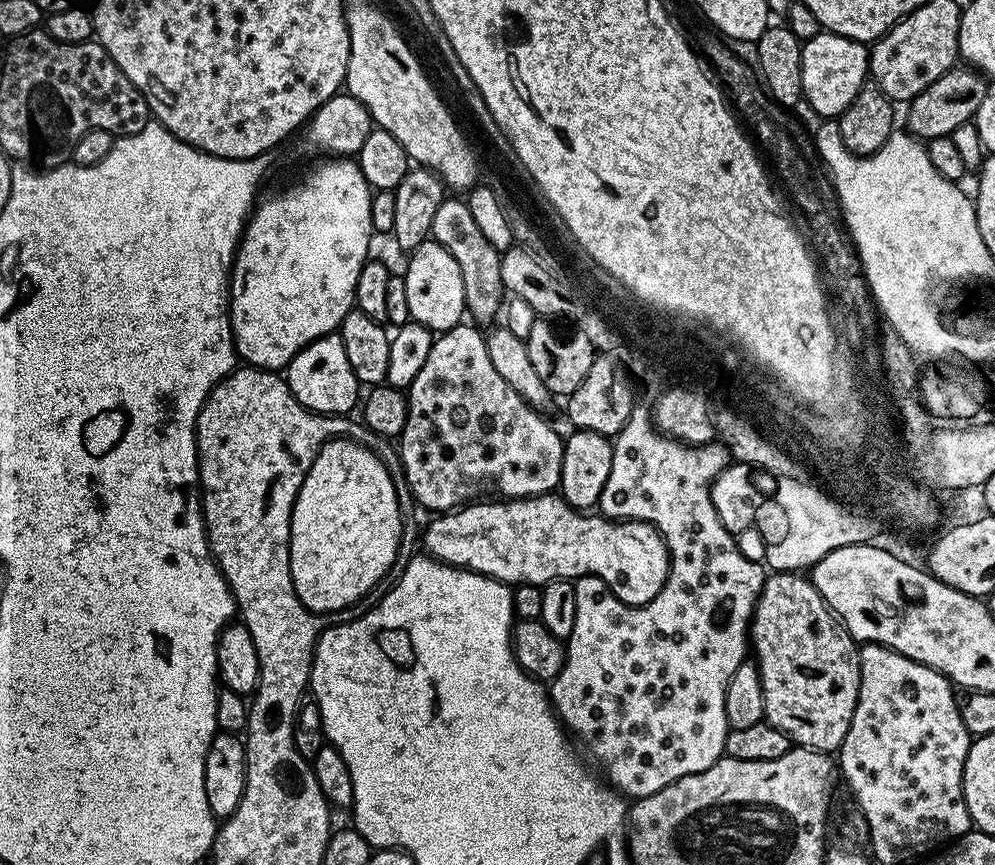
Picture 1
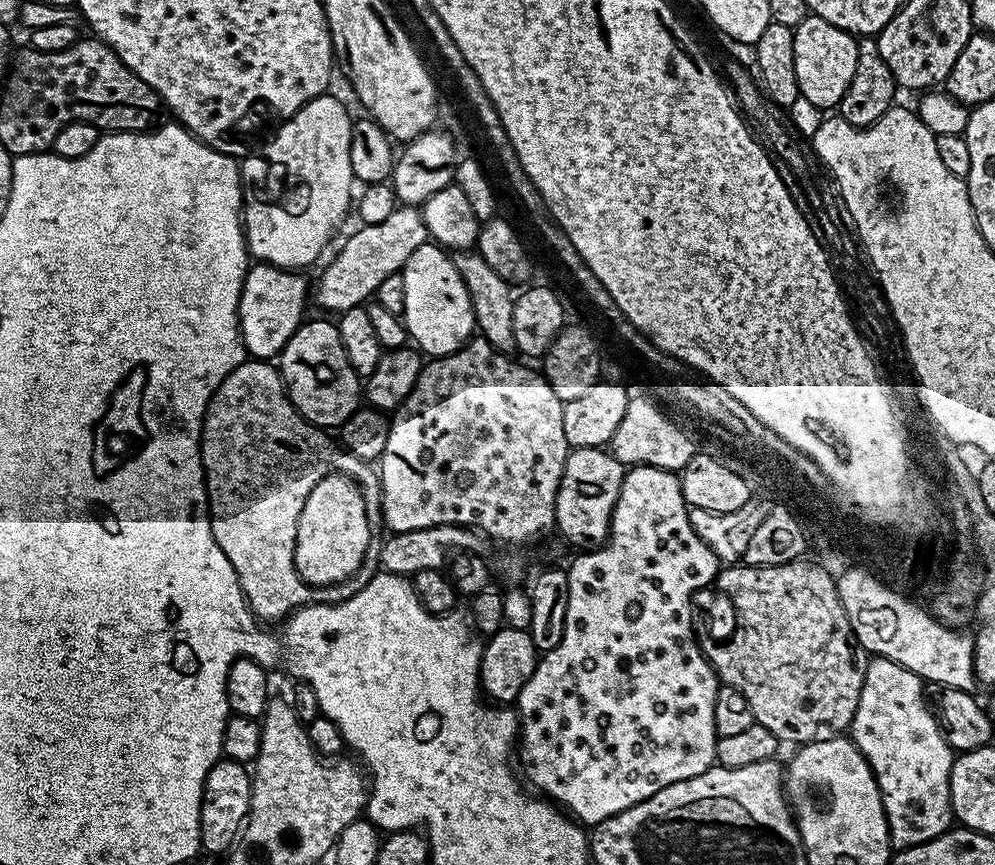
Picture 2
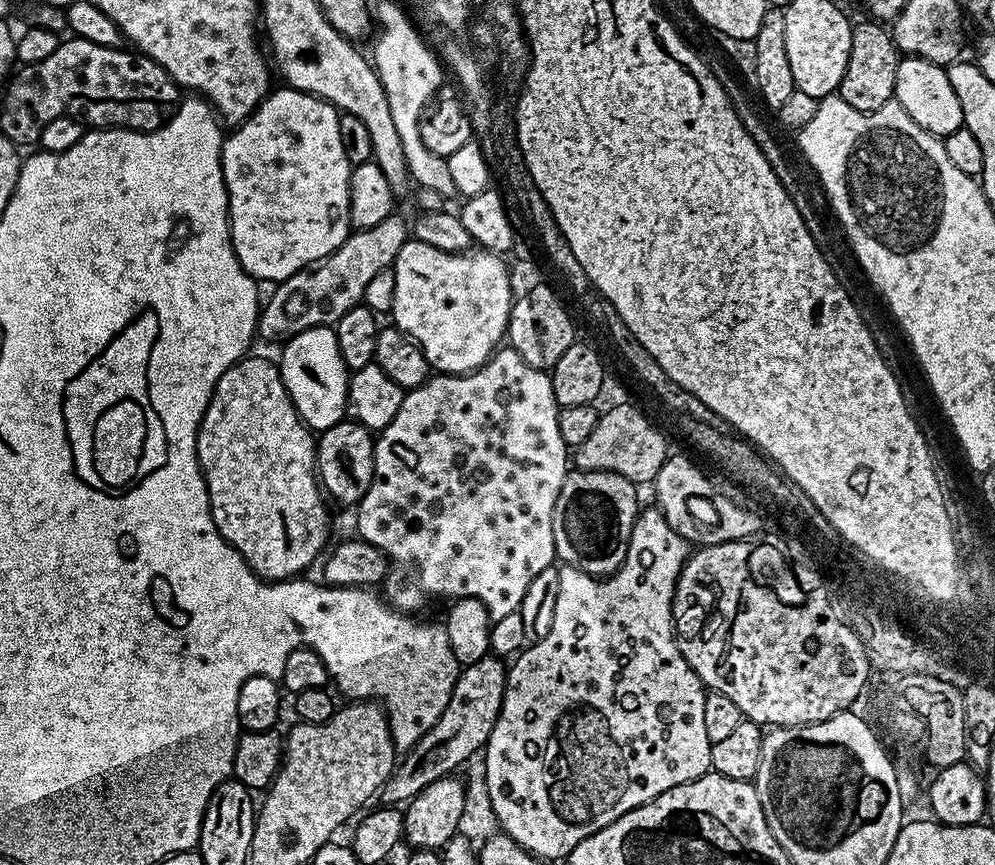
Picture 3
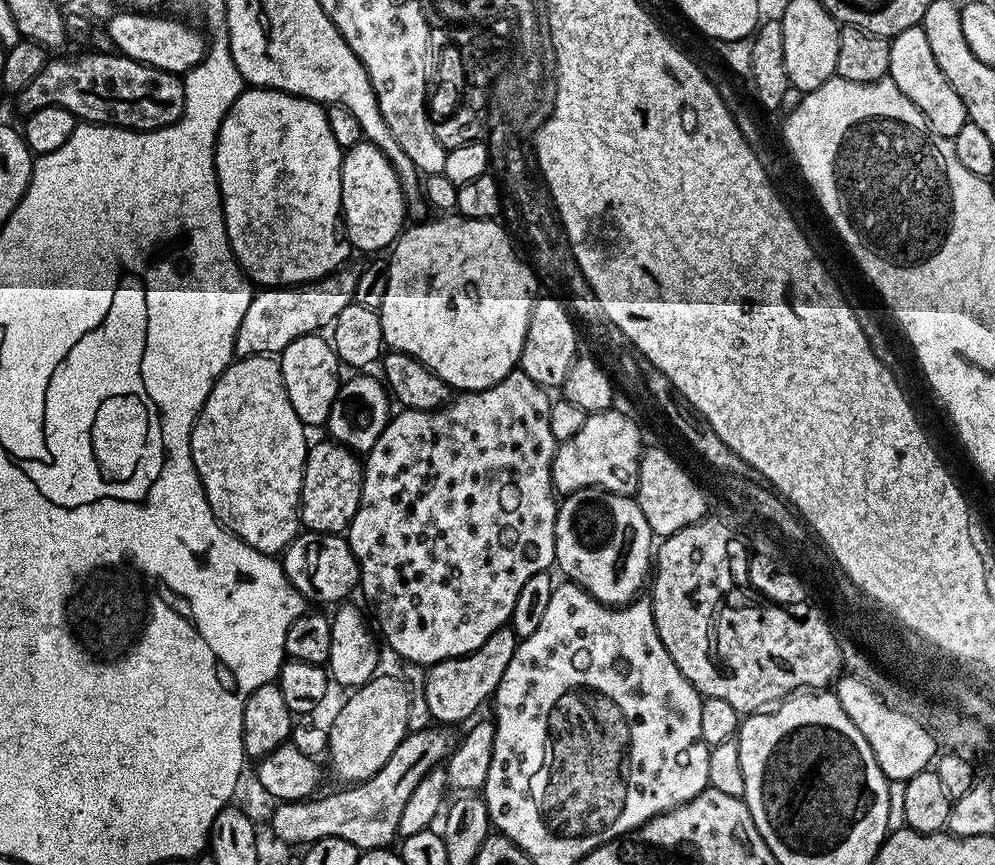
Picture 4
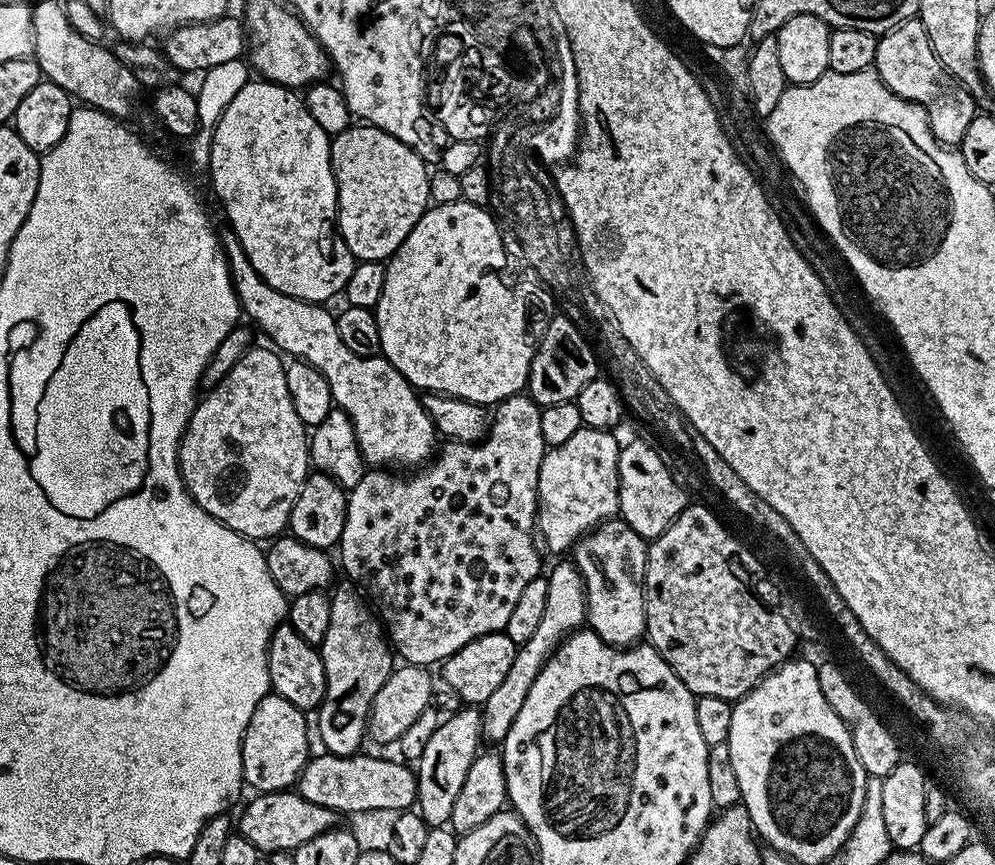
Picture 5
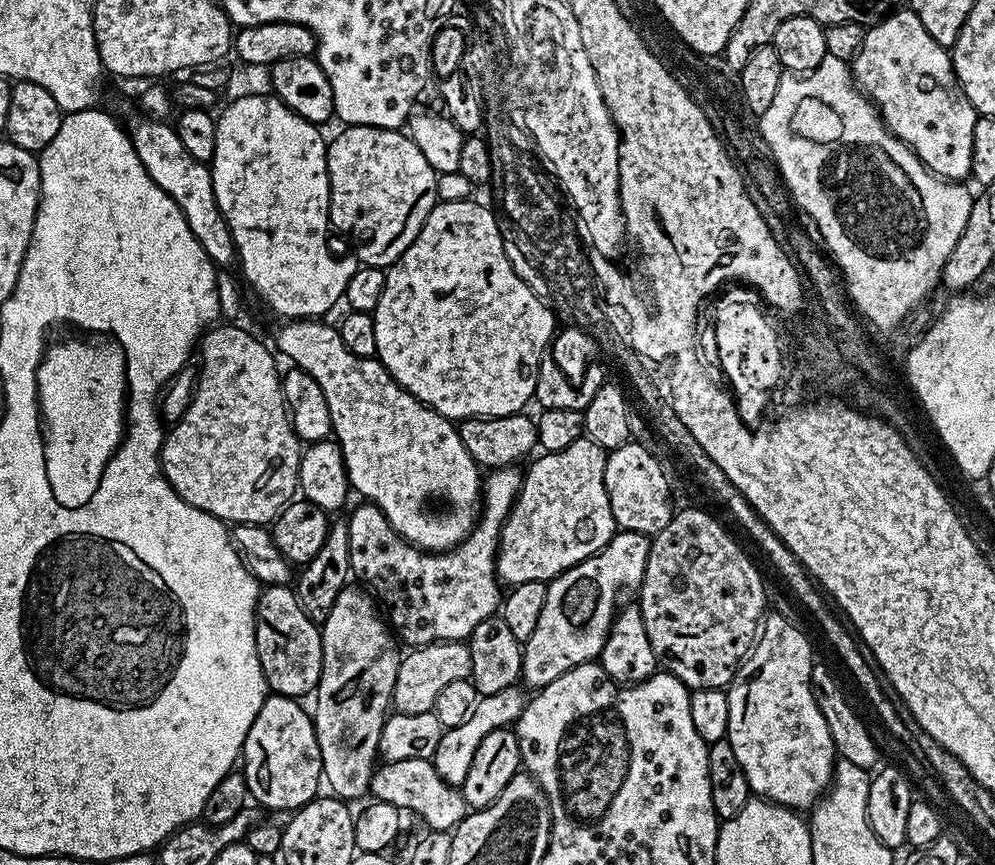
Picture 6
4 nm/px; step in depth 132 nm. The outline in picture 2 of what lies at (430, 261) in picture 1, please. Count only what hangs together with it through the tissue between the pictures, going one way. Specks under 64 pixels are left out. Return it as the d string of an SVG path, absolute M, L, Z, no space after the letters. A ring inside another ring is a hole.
M429 242L418 246L402 269L406 282L406 306L402 317L411 343L425 357L435 358L457 352L473 339L476 315L463 278L452 264L452 257L441 245Z

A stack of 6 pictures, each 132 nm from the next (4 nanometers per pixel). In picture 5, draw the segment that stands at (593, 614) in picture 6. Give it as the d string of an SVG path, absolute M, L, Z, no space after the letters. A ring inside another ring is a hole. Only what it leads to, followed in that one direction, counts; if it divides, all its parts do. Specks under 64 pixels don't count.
M575 563L554 565L552 573L547 573L546 579L546 611L542 613L542 622L538 622L538 630L534 630L534 635L525 644L517 647L514 663L510 665L506 679L482 705L480 731L485 741L503 742L506 734L510 734L510 726L514 726L514 718L518 718L518 710L522 710L522 702L526 702L526 694L530 694L530 686L534 678L538 678L542 666L552 657L561 640L585 623L588 615L588 596L584 593L584 580L580 577Z

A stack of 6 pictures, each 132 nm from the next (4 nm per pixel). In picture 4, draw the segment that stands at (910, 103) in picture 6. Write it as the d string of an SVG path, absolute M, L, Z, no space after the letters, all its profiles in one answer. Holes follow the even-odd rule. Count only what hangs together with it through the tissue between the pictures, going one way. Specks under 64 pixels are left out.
M917 26L910 30L902 30L890 40L890 66L888 76L922 110L922 114L928 120L928 125L940 136L949 138L956 136L962 126L969 123L966 106L962 106L962 98L954 94L954 86L946 82L946 74L934 62L934 54L930 54L930 42L926 42L926 34L923 27Z

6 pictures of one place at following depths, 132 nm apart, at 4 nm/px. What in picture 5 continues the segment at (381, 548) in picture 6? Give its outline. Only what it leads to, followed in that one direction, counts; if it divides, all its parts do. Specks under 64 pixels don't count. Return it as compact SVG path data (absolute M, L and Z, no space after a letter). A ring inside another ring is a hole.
M517 394L500 401L495 405L493 414L490 416L490 423L488 424L488 435L478 444L460 444L457 440L448 440L447 442L439 445L438 451L425 463L423 466L417 467L416 472L409 480L403 480L400 476L395 476L395 471L392 470L368 470L365 471L362 482L358 482L358 486L354 486L348 492L348 517L346 518L346 526L342 526L342 538L338 545L338 553L340 552L340 560L338 556L338 564L344 567L344 572L349 576L351 583L358 586L359 591L370 601L371 607L378 613L379 619L382 621L383 627L386 629L387 639L390 641L391 647L394 649L397 657L401 656L401 661L409 664L419 664L421 666L433 666L432 664L439 665L441 662L453 656L458 650L462 650L462 646L466 646L470 642L474 642L474 638L482 638L482 634L490 634L491 632L502 632L506 626L506 622L510 622L510 614L514 611L514 605L518 602L518 597L521 596L522 590L526 590L526 585L529 582L534 582L536 576L541 575L540 569L540 552L538 547L538 536L536 526L536 513L540 503L540 495L538 494L538 474L542 470L542 458L546 451L546 445L542 438L542 418L540 417L540 405L534 403L532 397L527 394Z

